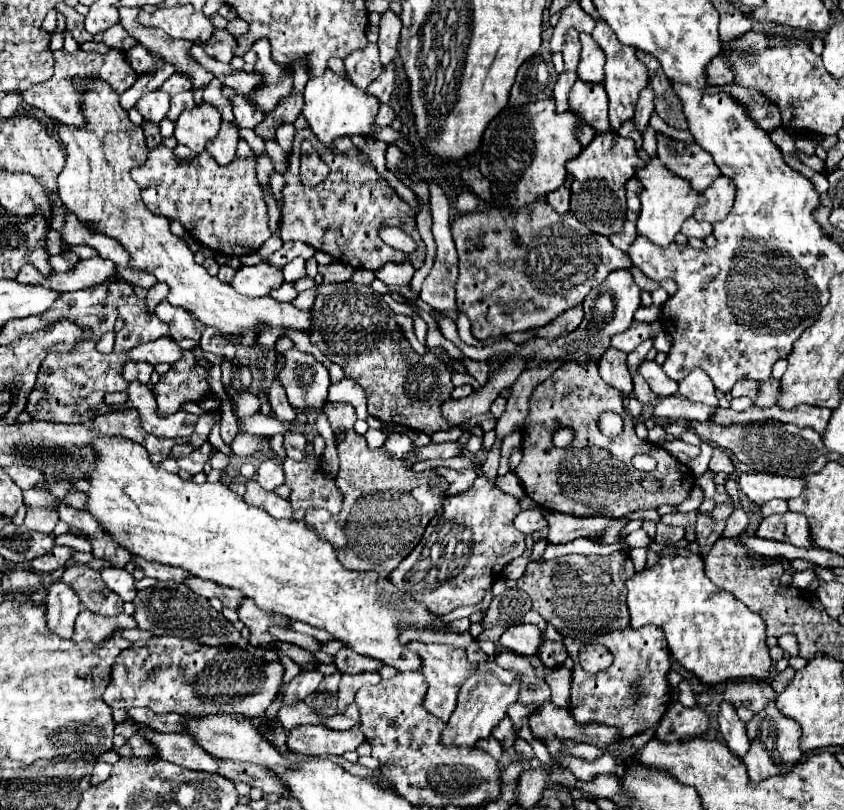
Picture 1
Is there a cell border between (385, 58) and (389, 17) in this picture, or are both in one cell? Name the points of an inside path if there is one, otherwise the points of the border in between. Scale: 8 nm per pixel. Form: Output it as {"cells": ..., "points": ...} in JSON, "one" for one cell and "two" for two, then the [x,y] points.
{"cells":"one","points":[[384,48]]}

